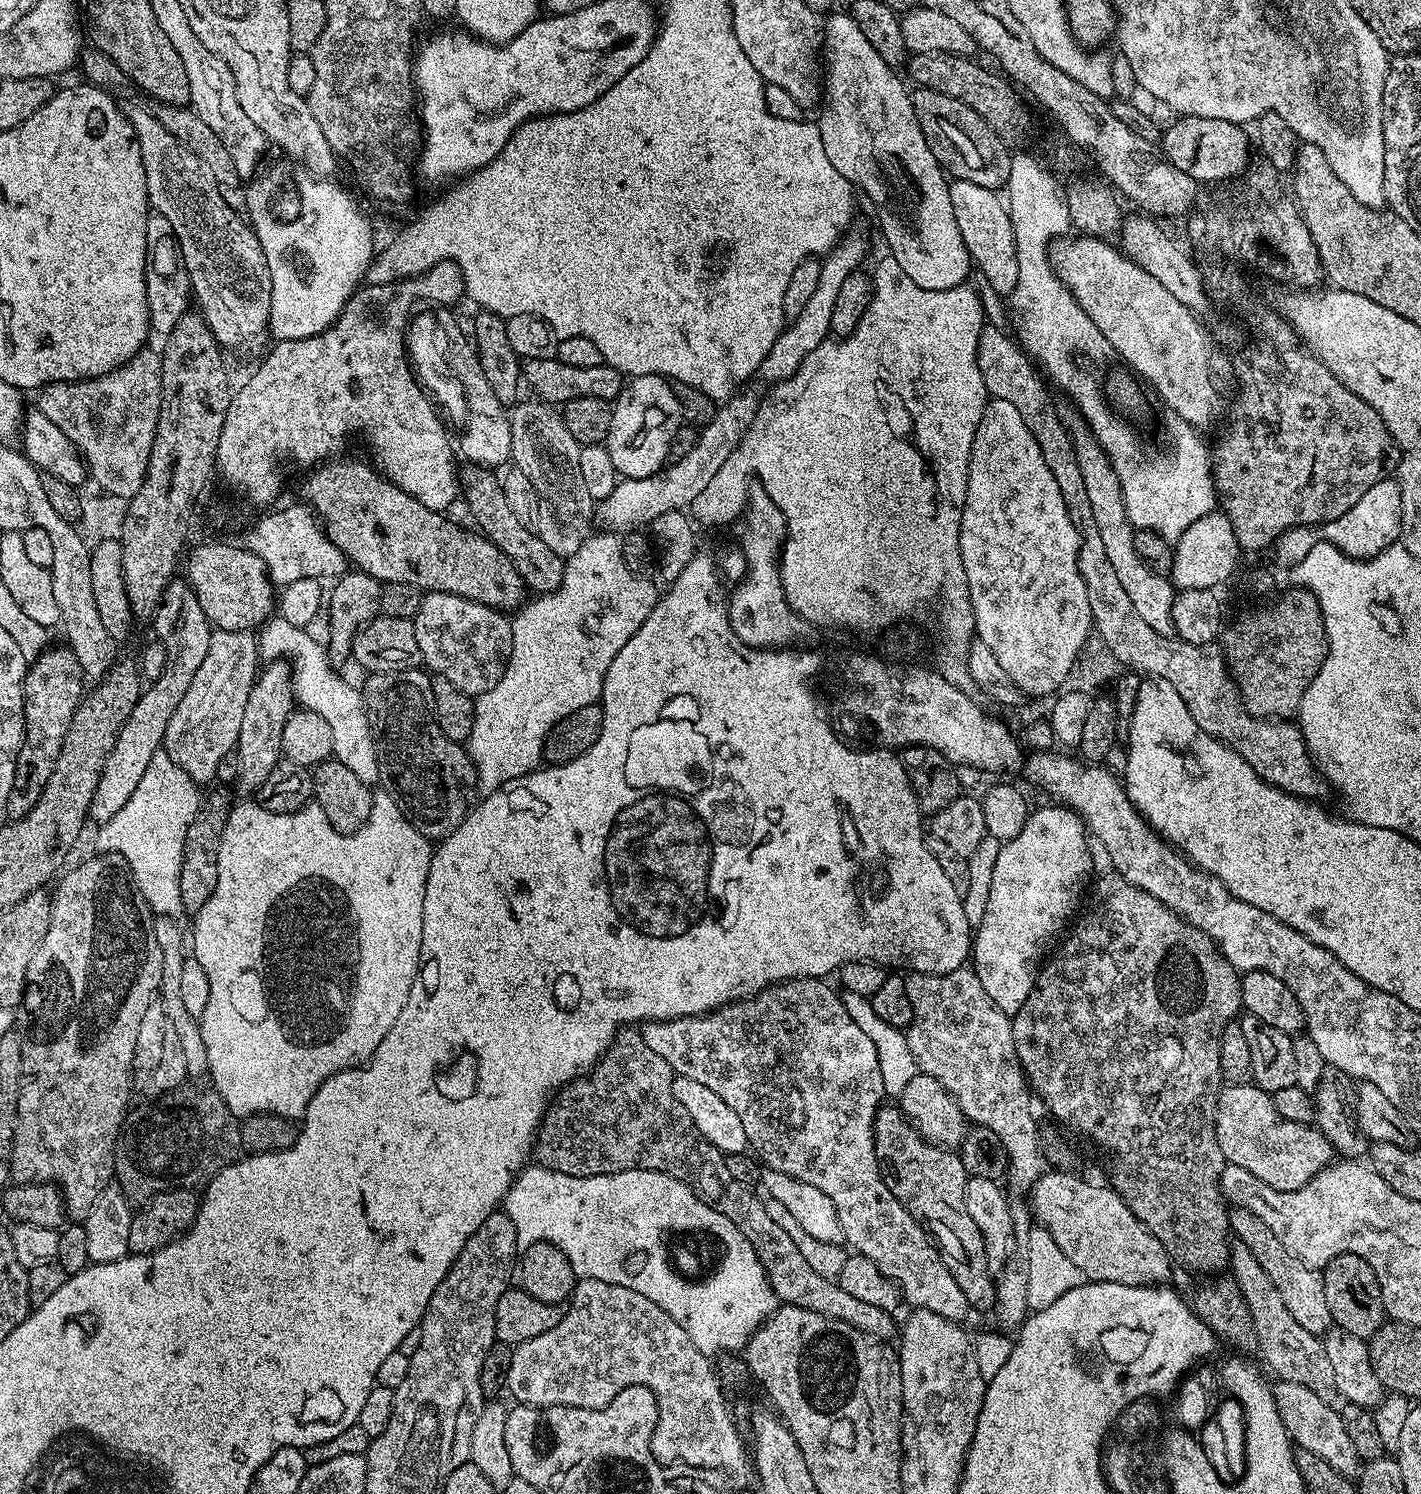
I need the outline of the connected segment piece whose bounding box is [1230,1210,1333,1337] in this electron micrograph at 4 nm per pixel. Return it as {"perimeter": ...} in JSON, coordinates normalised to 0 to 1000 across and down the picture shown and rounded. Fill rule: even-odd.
{"perimeter":[[[868,811],[866,814],[866,822],[869,827],[870,825],[873,827],[873,831],[878,835],[878,840],[885,842],[888,850],[894,853],[894,857],[897,858],[899,866],[902,866],[902,871],[905,871],[908,880],[911,880],[911,882],[919,890],[922,890],[922,893],[931,895],[938,888],[938,886],[936,873],[933,872],[933,861],[930,849],[923,849],[916,845],[916,842],[905,837],[905,834],[902,834],[902,831],[899,830],[897,823],[894,823],[891,818],[888,818],[888,815],[885,815],[882,811]]]}

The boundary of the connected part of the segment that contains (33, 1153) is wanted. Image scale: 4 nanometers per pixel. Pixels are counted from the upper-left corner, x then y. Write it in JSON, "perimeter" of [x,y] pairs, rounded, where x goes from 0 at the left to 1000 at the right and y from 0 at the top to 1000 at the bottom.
{"perimeter":[[[70,570],[67,572],[63,574],[63,576],[58,576],[57,578],[52,579],[51,582],[49,580],[39,590],[39,592],[40,591],[39,597],[36,598],[37,611],[35,612],[35,617],[37,624],[34,624],[33,629],[30,631],[30,634],[27,635],[27,637],[25,637],[25,642],[23,643],[22,651],[20,651],[21,657],[20,658],[20,663],[17,665],[13,673],[13,677],[15,677],[14,680],[17,682],[17,688],[15,687],[14,691],[15,722],[14,722],[13,743],[11,744],[11,752],[8,758],[8,773],[7,774],[7,787],[11,792],[39,793],[42,797],[42,800],[45,801],[47,813],[53,818],[58,818],[62,815],[63,807],[66,807],[69,799],[72,799],[72,797],[75,797],[75,794],[80,792],[79,769],[82,768],[82,760],[84,758],[84,754],[87,751],[87,748],[91,744],[90,725],[91,727],[94,723],[97,689],[100,681],[102,681],[103,675],[106,673],[108,667],[112,665],[113,658],[114,657],[114,636],[111,636],[111,631],[107,624],[105,614],[101,614],[102,608],[97,602],[97,597],[94,594],[94,587],[90,583],[89,574],[86,574],[82,570]]]}

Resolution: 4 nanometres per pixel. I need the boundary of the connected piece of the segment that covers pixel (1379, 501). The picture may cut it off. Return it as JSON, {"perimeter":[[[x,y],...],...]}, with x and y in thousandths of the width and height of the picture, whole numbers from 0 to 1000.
{"perimeter":[[[974,319],[964,325],[944,347],[937,347],[932,351],[929,355],[931,357],[930,359],[951,374],[966,374],[986,361],[986,336],[986,326],[984,325],[982,319]]]}

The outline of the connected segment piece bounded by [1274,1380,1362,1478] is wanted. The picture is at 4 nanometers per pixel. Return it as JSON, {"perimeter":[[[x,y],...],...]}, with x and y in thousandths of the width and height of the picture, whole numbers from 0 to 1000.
{"perimeter":[[[901,924],[897,927],[897,931],[899,945],[909,963],[910,967],[913,970],[922,971],[928,973],[928,976],[939,981],[942,987],[949,989],[954,989],[958,982],[958,977],[950,965],[948,956],[945,954],[944,946],[937,940],[930,938],[930,936],[925,933],[925,930],[919,930],[919,928],[913,925]]]}

